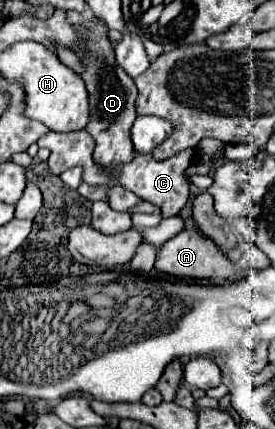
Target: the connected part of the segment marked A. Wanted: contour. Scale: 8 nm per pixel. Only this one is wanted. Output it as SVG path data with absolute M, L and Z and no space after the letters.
M182 230L174 238L170 238L158 252L154 270L162 276L174 276L184 280L204 280L208 284L226 284L230 276L234 276L234 264L198 230Z

